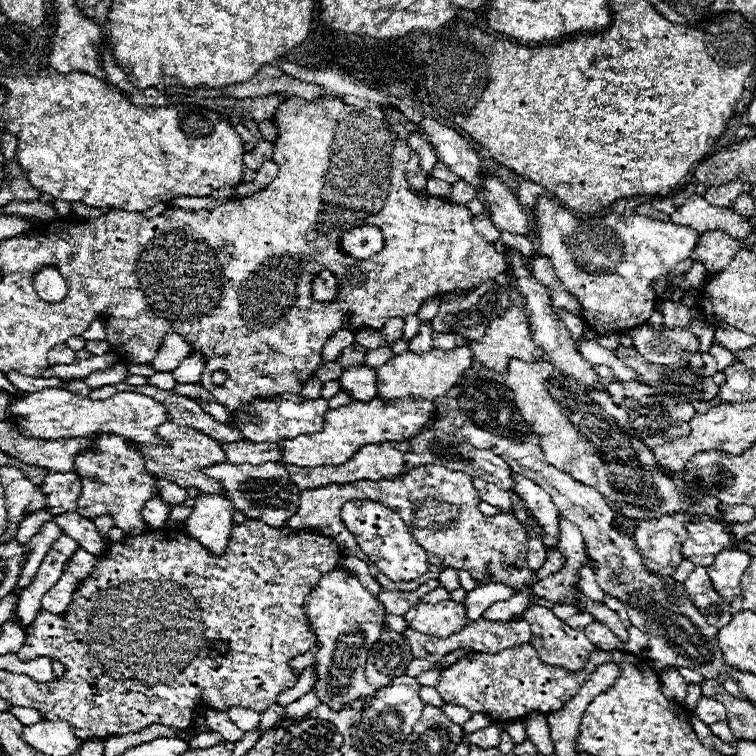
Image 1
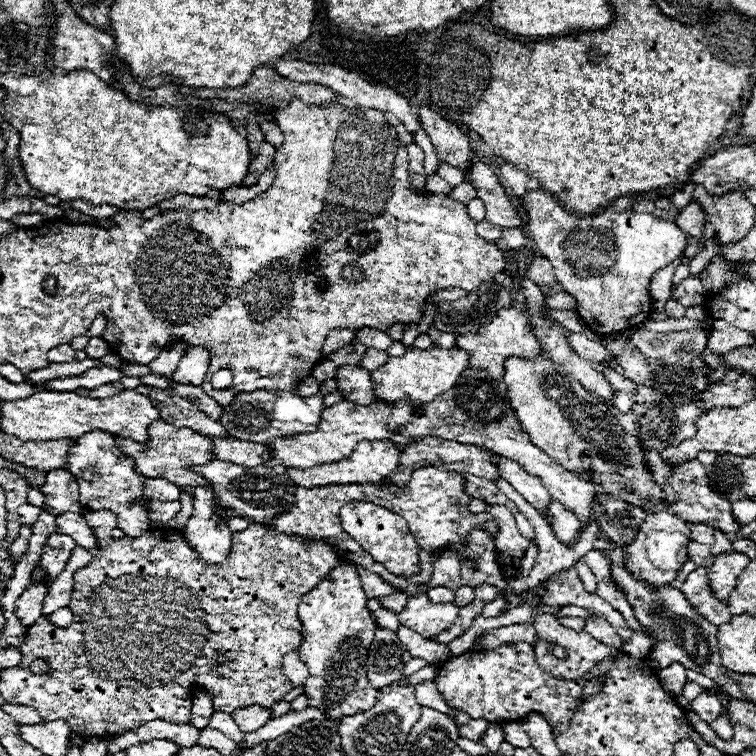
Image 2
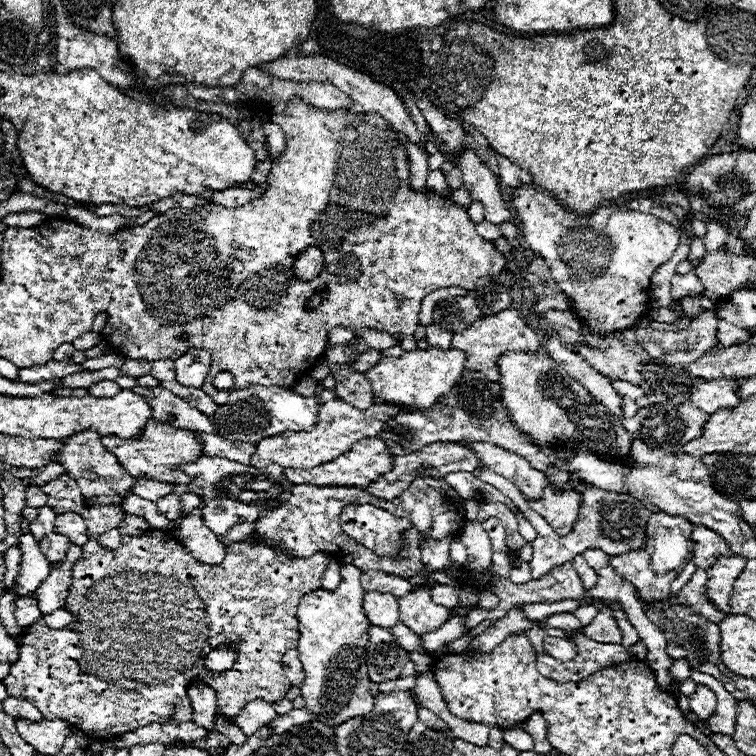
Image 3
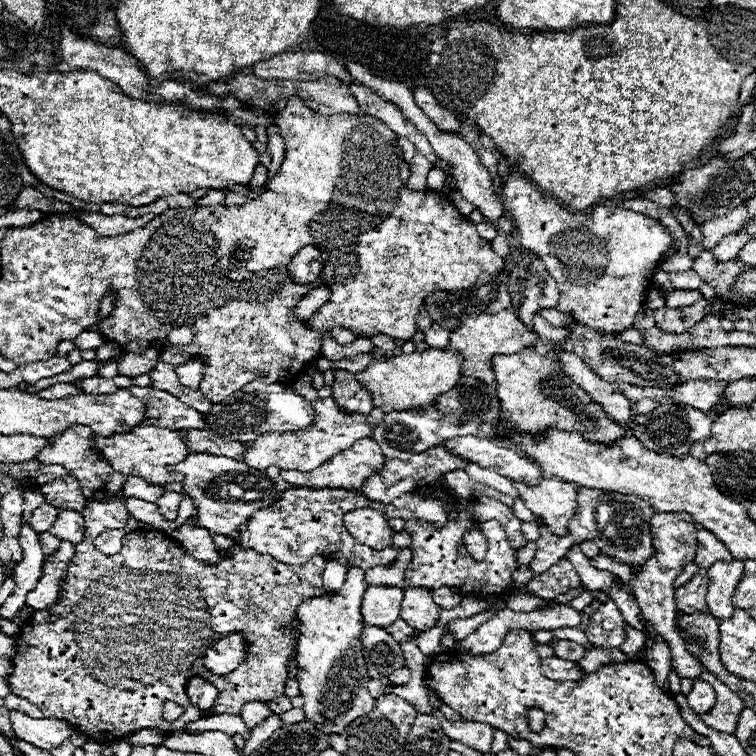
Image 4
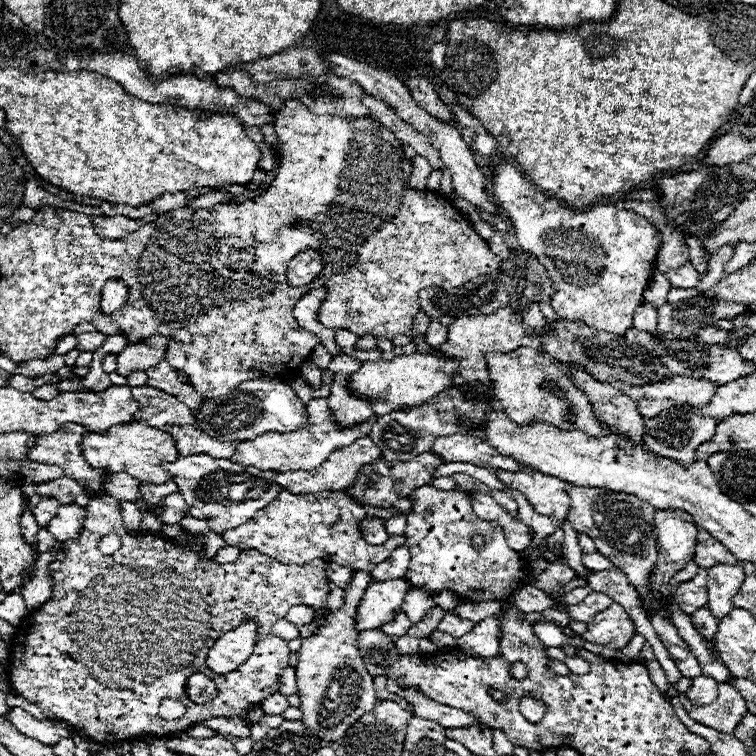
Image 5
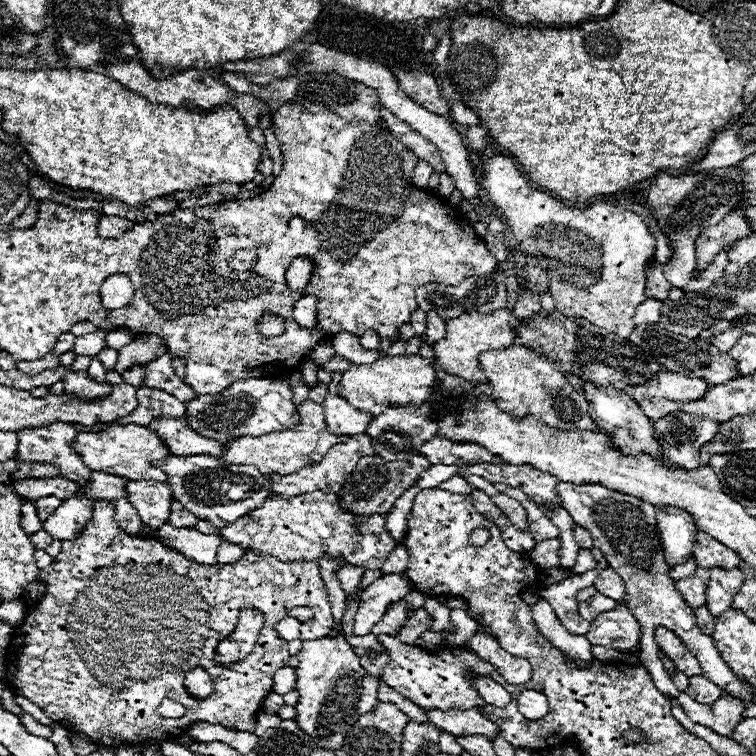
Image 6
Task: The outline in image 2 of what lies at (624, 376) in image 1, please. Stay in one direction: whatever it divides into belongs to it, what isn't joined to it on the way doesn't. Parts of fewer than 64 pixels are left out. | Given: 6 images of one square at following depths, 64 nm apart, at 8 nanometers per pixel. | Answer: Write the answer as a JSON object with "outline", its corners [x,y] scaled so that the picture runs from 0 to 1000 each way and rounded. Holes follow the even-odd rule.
{"outline":[[[749,439],[749,447],[751,447],[751,455],[757,463],[762,463],[770,474],[780,476],[783,481],[794,479],[796,474],[804,474],[804,466],[796,455],[791,455],[788,450],[783,447],[775,447],[775,442],[759,442],[759,439]]]}

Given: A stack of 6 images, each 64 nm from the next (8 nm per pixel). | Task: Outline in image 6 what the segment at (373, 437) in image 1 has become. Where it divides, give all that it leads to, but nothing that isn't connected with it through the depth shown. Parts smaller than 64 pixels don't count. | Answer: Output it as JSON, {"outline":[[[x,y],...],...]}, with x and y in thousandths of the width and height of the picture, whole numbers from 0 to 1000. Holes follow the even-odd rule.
{"outline":[[[402,532],[392,540],[394,550],[397,550],[397,561],[392,561],[384,569],[373,569],[373,571],[357,571],[341,579],[333,577],[315,577],[304,585],[296,587],[296,601],[288,603],[296,614],[333,614],[339,616],[349,630],[357,627],[381,627],[381,624],[392,624],[399,616],[407,616],[413,611],[421,611],[431,603],[434,593],[439,593],[439,587],[444,585],[455,585],[460,582],[460,577],[439,577],[431,569],[429,561],[429,545],[426,545],[426,534],[415,534],[415,532]]]}

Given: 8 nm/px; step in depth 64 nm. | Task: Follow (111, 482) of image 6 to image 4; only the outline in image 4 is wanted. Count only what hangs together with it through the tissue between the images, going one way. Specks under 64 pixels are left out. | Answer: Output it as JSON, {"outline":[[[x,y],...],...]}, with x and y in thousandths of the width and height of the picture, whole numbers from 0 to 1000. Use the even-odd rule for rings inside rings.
{"outline":[[[169,630],[164,643],[161,643],[161,651],[159,656],[183,656],[183,659],[204,659],[204,656],[212,656],[212,643],[204,643],[204,640],[196,640],[193,635],[188,632],[175,632]]]}

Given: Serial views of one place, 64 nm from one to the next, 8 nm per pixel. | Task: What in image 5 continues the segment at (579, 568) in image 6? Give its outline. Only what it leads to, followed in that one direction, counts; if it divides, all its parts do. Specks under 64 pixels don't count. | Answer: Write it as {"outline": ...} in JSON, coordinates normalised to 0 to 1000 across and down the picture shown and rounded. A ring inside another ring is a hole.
{"outline":[[[772,733],[770,735],[770,743],[775,751],[780,754],[802,754],[802,751],[810,751],[810,743],[794,733]]]}

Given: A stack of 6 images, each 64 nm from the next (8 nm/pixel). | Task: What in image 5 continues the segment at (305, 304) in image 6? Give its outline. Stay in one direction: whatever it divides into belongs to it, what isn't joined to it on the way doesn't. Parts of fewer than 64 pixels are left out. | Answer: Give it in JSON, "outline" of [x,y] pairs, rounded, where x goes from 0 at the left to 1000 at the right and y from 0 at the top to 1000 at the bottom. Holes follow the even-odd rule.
{"outline":[[[421,381],[421,384],[413,384],[407,389],[402,389],[392,405],[389,405],[389,421],[392,426],[405,434],[405,437],[421,442],[423,444],[423,452],[431,458],[431,463],[439,468],[439,471],[446,471],[451,468],[451,463],[447,460],[442,450],[442,439],[437,434],[429,433],[423,426],[421,426],[421,407],[426,402],[426,397],[431,394],[431,384],[429,381]]]}

